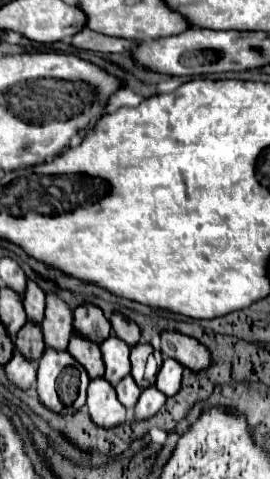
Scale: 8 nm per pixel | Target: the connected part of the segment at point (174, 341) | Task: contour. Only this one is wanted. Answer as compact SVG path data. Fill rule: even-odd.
M165 331L161 335L161 351L167 357L173 357L183 367L193 369L193 371L203 371L211 363L211 355L209 355L209 349L205 345L201 345L193 337L173 333L173 331Z

